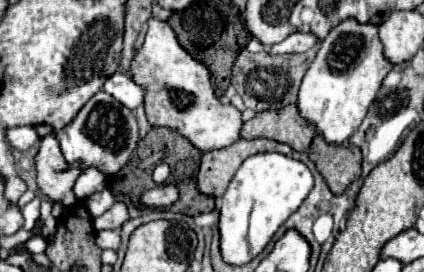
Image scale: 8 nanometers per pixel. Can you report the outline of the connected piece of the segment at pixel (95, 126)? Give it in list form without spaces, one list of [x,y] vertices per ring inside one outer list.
[[[98,91],[76,115],[76,119],[64,127],[62,131],[54,133],[60,141],[62,153],[66,161],[82,161],[82,169],[94,165],[102,169],[106,175],[116,175],[136,151],[138,145],[138,123],[134,113],[118,103],[106,91]]]

